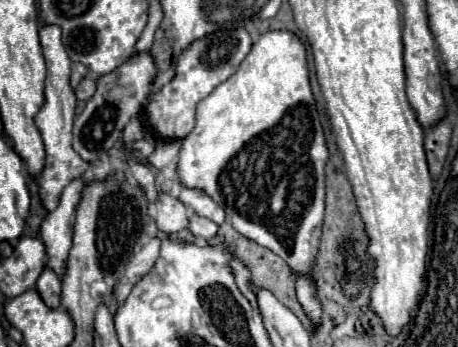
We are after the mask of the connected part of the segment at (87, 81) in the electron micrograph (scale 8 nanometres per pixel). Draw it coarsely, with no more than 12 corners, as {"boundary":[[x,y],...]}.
{"boundary":[[87,75],[75,95],[77,99],[89,101],[97,89],[97,83]]}

